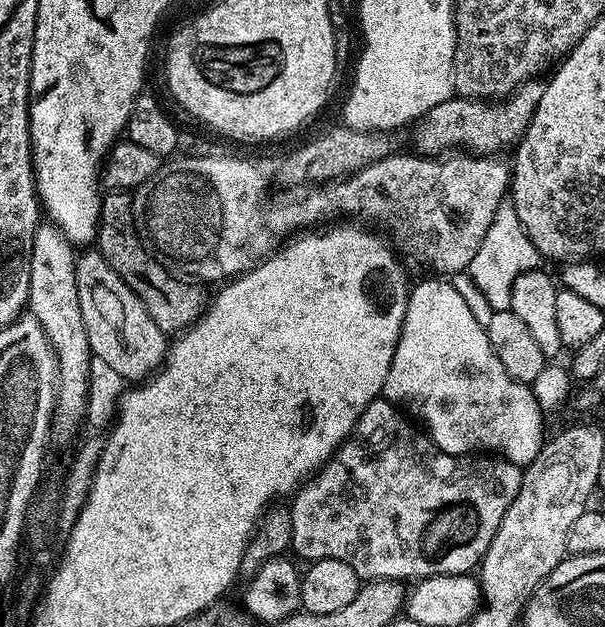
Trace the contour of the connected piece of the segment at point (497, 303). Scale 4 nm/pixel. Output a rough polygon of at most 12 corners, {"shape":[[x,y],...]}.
{"shape":[[506,201],[466,273],[492,311],[540,252]]}

